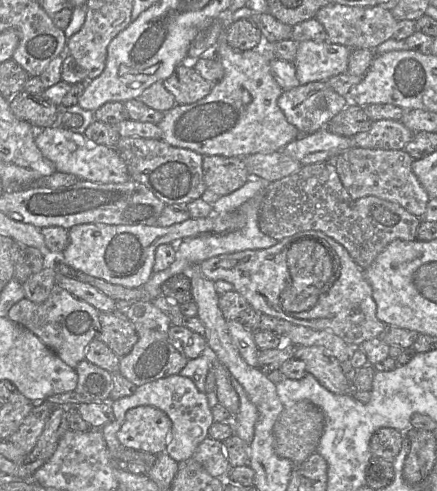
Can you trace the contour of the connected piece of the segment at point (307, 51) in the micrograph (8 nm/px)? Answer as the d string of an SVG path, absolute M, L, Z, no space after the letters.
M301 41L293 64L300 84L327 81L347 72L351 49L330 42Z

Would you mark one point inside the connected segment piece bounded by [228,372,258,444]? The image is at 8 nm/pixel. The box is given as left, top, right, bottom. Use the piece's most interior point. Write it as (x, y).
(243, 424)

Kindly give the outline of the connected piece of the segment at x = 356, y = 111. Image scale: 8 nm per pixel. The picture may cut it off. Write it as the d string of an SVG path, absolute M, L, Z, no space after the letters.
M349 101L349 104L330 119L325 127L333 134L352 137L368 130L372 123L364 107Z

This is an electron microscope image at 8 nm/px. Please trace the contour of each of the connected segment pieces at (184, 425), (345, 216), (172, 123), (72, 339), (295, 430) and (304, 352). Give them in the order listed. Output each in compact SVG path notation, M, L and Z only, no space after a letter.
M179 374L167 376L153 382L137 386L133 395L110 401L115 419L101 428L108 452L115 467L125 468L127 463L116 460L118 451L122 446L117 438L125 415L128 410L138 406L153 406L163 411L171 420L172 428L165 452L176 462L185 462L192 458L199 444L208 437L208 430L214 423L207 394L200 392L193 381Z
M333 162L302 166L295 173L267 184L258 213L262 233L277 241L303 231L320 231L340 243L366 270L394 240L417 240L421 219L399 204L367 196L353 199L344 188Z
M225 30L216 44L216 56L224 68L223 79L212 86L211 92L192 104L176 104L164 113L158 127L166 143L205 155L245 157L255 153L281 151L301 136L278 106L283 89L274 79L270 62L274 60L272 43L248 51L236 50L225 39Z
M56 285L45 302L37 304L25 297L10 308L7 318L30 330L61 360L75 369L85 359L87 346L100 331L99 314L100 311L92 305Z
M302 400L284 407L273 427L273 445L275 453L288 459L297 467L316 453L325 427L322 410L310 401Z
M296 346L295 358L302 360L306 371L312 374L319 383L334 394L342 395L353 393L352 384L343 371L342 364L325 348L320 346Z

